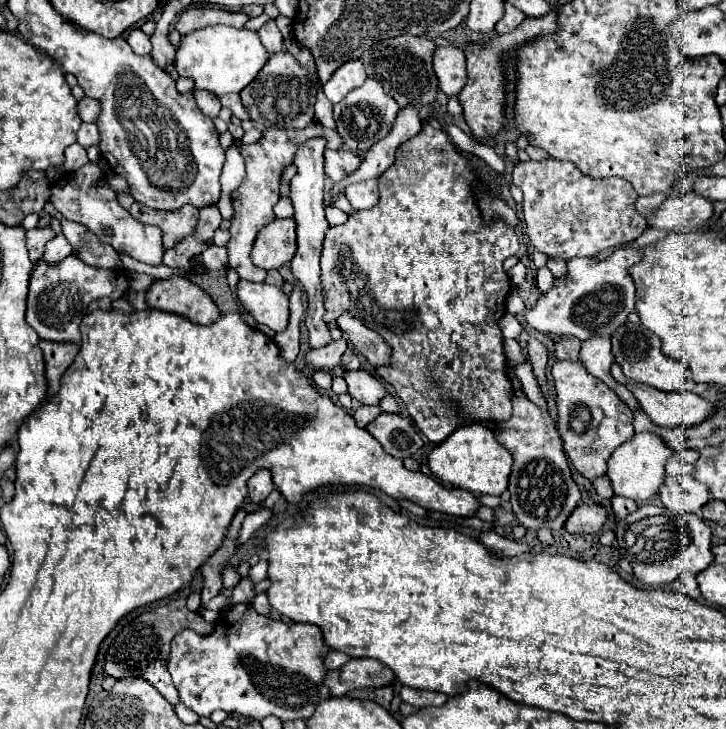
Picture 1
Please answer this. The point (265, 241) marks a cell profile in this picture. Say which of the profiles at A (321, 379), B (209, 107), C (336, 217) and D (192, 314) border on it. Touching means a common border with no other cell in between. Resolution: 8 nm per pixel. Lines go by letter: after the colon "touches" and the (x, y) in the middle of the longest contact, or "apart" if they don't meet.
A: apart
B: apart
C: apart
D: apart

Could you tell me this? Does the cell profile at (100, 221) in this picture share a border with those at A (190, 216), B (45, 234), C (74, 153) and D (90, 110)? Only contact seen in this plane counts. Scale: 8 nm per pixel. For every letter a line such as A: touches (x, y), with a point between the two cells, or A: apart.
A: touches (149, 224)
B: apart
C: touches (76, 169)
D: apart

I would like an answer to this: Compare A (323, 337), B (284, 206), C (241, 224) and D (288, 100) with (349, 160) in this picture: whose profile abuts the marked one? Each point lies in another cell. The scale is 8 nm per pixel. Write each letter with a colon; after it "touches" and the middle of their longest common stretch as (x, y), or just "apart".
A: touches (324, 162)
B: apart
C: touches (334, 148)
D: apart

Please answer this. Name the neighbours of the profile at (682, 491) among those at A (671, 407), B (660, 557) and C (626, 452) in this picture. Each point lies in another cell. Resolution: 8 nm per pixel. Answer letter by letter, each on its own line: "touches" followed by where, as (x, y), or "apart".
A: apart
B: touches (675, 511)
C: touches (660, 487)

